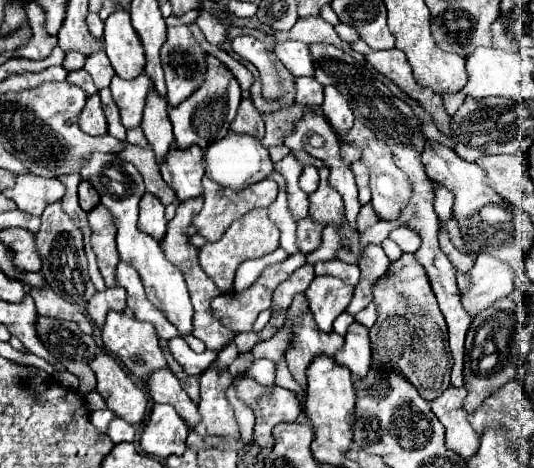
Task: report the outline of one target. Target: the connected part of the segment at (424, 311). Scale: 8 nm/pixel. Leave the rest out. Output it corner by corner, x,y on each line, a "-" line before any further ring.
402,253
398,261
394,261
388,269
388,275
380,277
374,285
374,303
378,309
378,321
370,329
370,343
372,343
372,367
384,365
388,369
398,371
402,377
408,379
416,387
416,391
426,401
434,401
450,386
452,357
448,349
448,333
444,317
438,309
436,297
428,283
424,267
418,263
414,253

